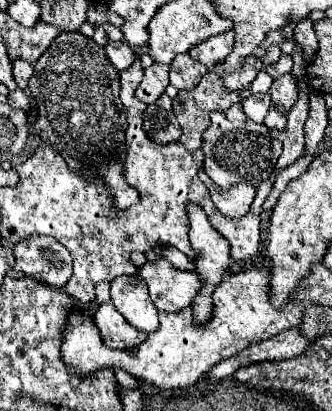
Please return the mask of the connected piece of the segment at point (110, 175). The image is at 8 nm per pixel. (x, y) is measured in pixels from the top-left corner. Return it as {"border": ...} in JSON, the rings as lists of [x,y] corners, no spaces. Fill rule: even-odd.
{"border":[[[79,31],[59,33],[59,37],[35,61],[35,75],[31,75],[29,79],[29,91],[37,105],[37,119],[33,127],[37,135],[43,139],[43,143],[53,145],[75,175],[83,179],[101,179],[109,187],[111,201],[117,211],[125,211],[127,207],[137,203],[139,191],[125,181],[125,169],[123,169],[127,155],[125,129],[129,123],[125,117],[123,103],[119,99],[119,73],[109,61],[105,49]]]}

